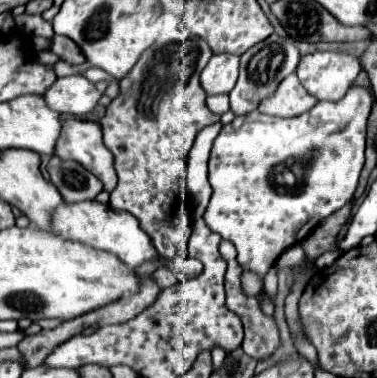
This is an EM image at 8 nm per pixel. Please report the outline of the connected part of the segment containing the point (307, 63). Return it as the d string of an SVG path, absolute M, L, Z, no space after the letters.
M313 52L301 58L297 78L317 100L341 100L361 70L359 58L347 52Z

